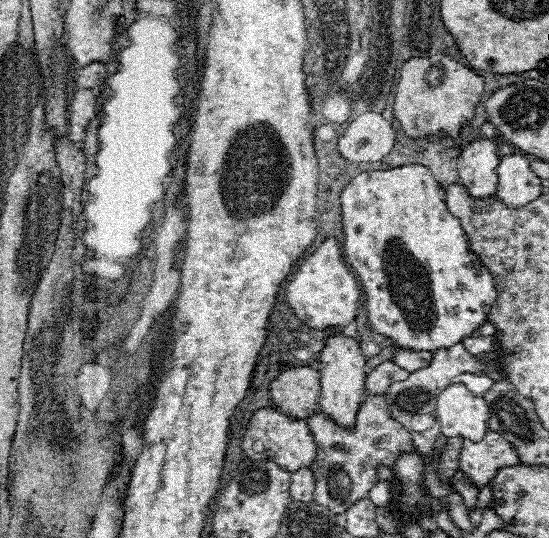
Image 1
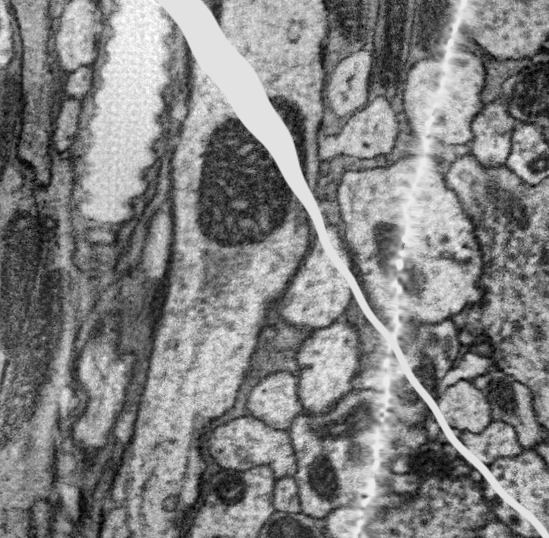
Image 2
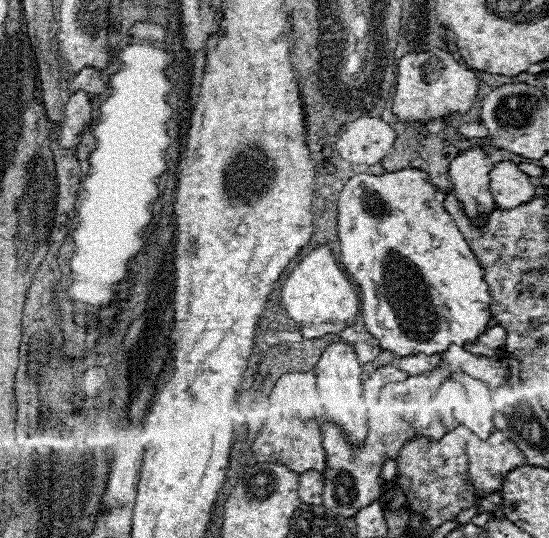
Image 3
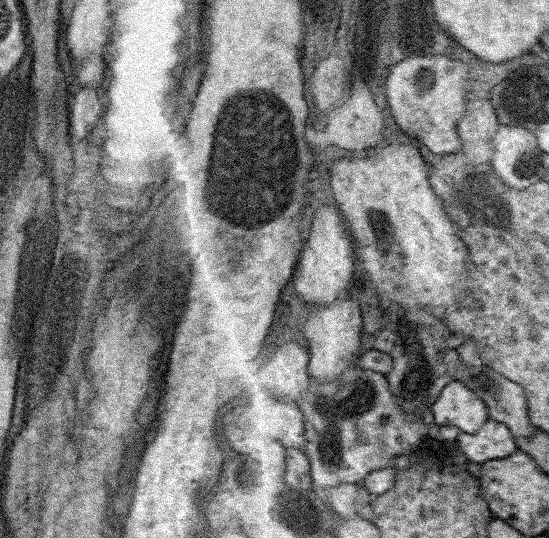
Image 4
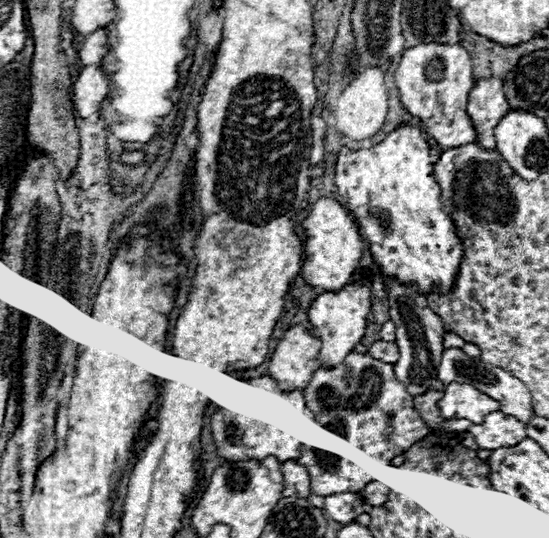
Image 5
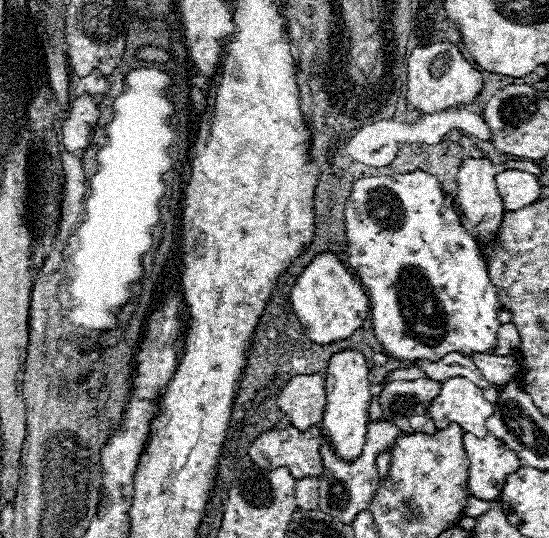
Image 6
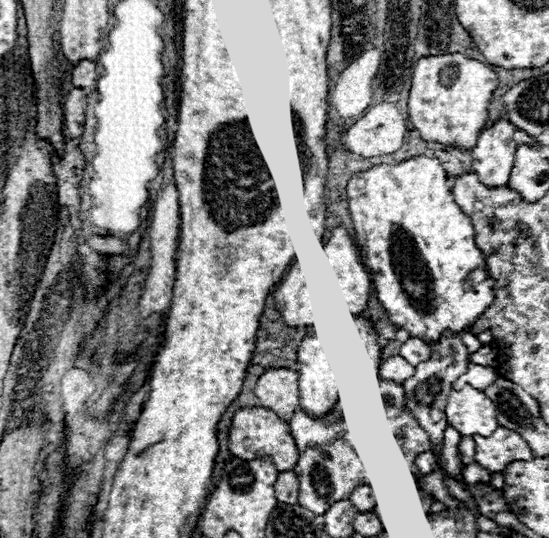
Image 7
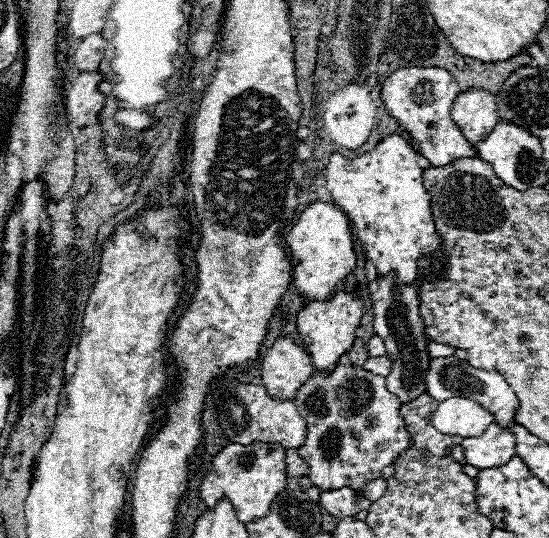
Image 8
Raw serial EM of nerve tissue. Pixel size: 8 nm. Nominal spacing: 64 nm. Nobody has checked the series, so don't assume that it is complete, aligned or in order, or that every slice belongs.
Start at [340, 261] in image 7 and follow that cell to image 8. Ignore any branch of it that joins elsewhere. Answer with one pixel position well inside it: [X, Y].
[320, 246]

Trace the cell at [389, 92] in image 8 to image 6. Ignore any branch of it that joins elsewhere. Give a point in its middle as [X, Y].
[438, 79]

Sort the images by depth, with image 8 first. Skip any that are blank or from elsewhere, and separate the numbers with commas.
8, 5, 4, 2, 7, 1, 3, 6

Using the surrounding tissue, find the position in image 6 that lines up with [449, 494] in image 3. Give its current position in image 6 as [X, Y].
[443, 495]

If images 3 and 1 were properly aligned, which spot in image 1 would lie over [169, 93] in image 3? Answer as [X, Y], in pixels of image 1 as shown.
[175, 92]

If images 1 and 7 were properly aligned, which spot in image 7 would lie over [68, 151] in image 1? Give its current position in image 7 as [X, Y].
[65, 152]

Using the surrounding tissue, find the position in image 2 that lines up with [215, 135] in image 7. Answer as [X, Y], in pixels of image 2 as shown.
[222, 143]

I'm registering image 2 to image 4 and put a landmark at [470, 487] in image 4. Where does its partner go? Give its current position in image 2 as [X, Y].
[469, 490]

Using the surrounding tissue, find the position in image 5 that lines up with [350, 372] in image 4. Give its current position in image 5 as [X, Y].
[359, 363]

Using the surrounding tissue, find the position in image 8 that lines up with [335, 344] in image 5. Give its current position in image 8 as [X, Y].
[326, 362]

